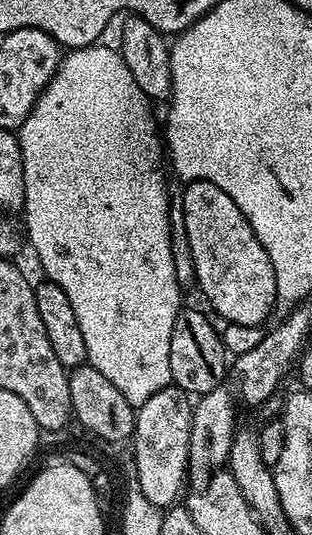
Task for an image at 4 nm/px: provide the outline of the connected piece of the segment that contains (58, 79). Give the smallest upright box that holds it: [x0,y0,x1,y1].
[19,44,183,408]

